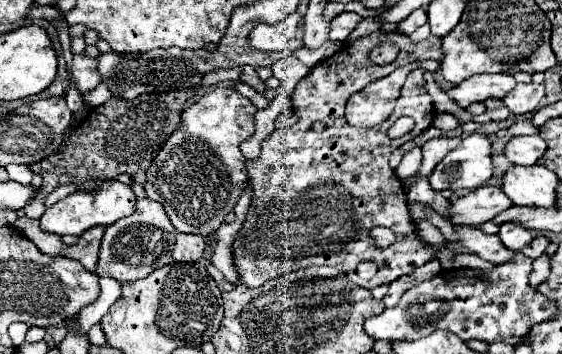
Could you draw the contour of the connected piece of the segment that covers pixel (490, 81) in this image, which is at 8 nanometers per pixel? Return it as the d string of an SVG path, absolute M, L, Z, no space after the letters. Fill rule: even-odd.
M475 74L451 90L445 90L445 94L461 108L467 108L473 102L483 102L487 98L503 98L515 84L511 74Z

